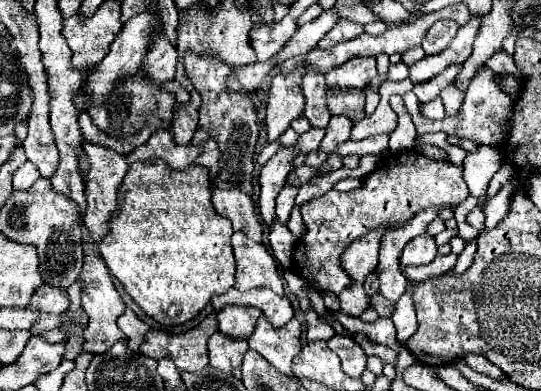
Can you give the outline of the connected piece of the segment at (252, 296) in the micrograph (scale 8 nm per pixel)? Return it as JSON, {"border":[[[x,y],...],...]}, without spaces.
{"border":[[[230,288],[226,294],[212,298],[214,312],[220,312],[226,304],[238,304],[238,306],[254,306],[262,310],[262,314],[270,320],[274,328],[284,326],[292,316],[292,304],[288,298],[280,298],[278,294],[272,294],[272,290],[248,290],[240,292],[236,288]]]}

